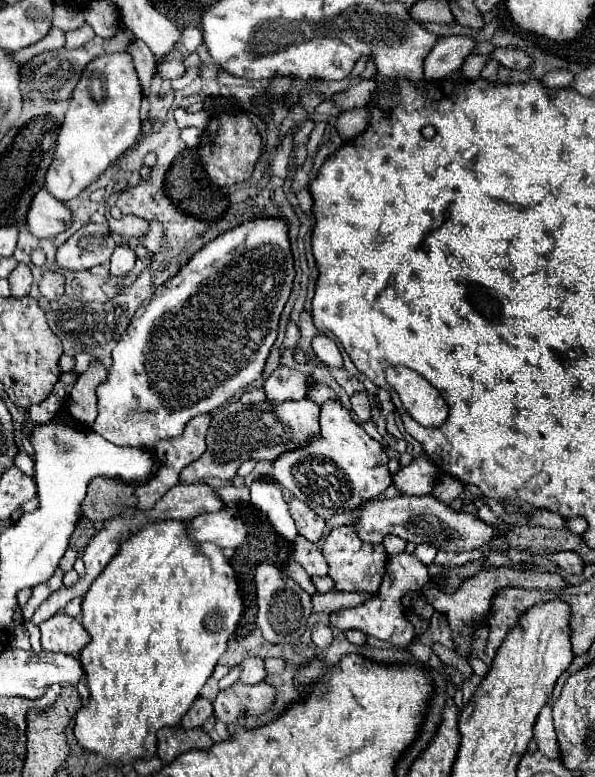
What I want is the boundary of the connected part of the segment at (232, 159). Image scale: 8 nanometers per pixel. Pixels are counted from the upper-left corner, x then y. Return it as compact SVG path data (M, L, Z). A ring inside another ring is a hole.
M220 114L214 116L208 128L202 132L198 156L200 162L214 186L232 186L248 180L260 160L262 154L262 140L260 132L248 114Z

